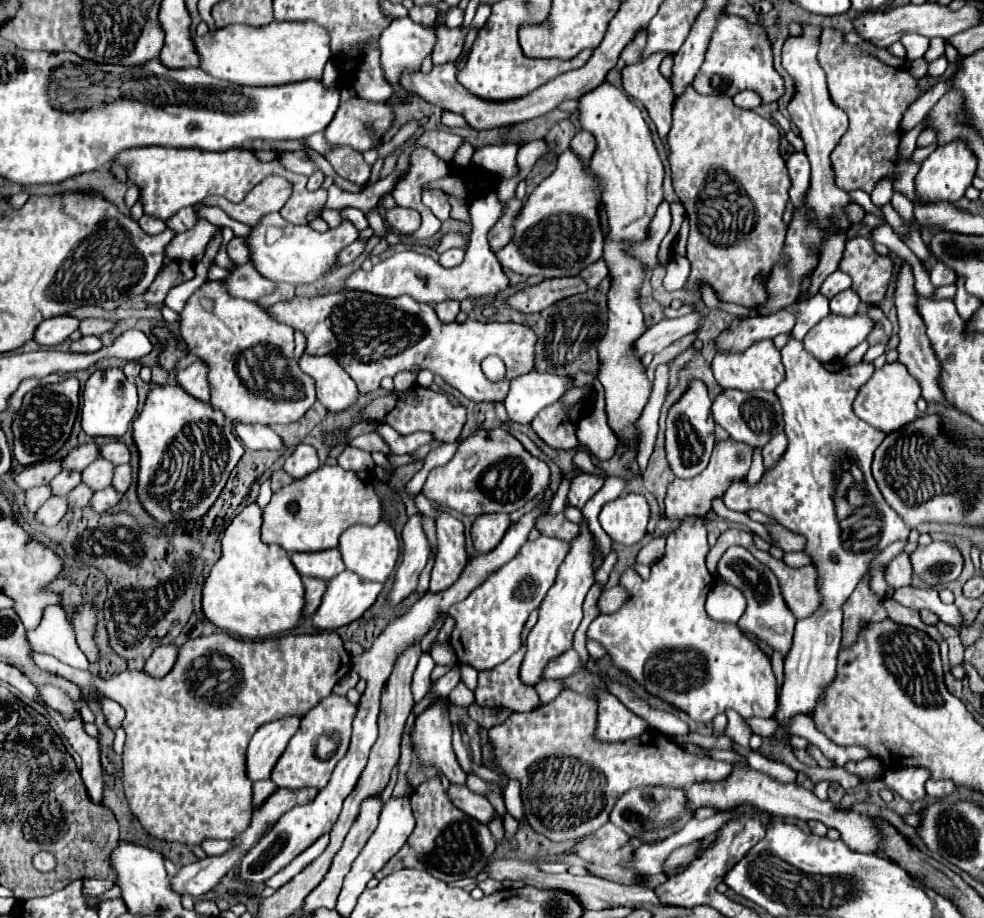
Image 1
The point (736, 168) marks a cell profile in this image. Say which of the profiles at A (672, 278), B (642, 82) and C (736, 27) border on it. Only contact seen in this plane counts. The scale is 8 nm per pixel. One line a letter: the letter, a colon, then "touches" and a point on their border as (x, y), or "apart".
A: touches (689, 270)
B: touches (671, 118)
C: touches (710, 93)

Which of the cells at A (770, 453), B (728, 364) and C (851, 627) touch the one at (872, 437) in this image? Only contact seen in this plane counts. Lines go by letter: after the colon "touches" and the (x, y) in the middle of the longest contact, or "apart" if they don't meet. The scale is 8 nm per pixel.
A: touches (782, 452)
B: touches (783, 370)
C: touches (842, 612)

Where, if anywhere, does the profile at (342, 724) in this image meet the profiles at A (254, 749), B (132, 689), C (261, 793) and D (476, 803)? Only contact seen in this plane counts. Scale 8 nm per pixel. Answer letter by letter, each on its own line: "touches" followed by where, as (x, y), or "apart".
A: touches (284, 749)
B: touches (316, 705)
C: touches (274, 782)
D: apart

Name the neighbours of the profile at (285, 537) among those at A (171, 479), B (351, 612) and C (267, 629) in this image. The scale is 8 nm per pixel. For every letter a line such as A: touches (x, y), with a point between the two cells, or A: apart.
A: apart
B: apart
C: touches (271, 543)

